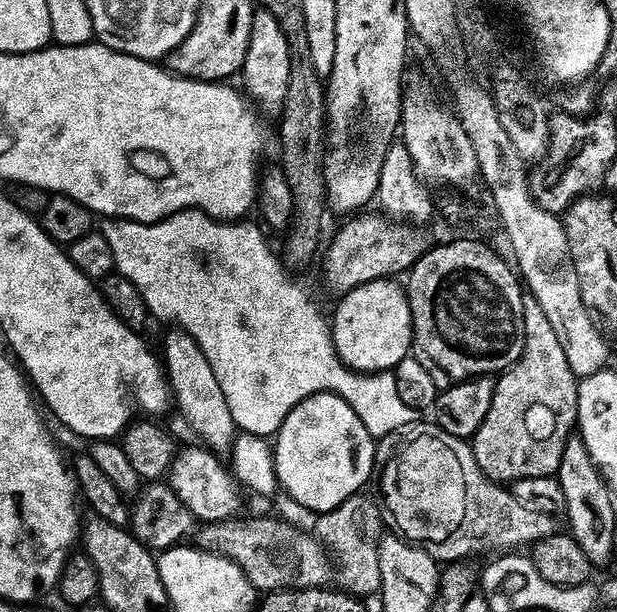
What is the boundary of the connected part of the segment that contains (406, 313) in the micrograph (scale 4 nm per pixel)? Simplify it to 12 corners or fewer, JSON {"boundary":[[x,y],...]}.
{"boundary":[[397,280],[345,294],[339,359],[360,374],[411,356],[414,320]]}

